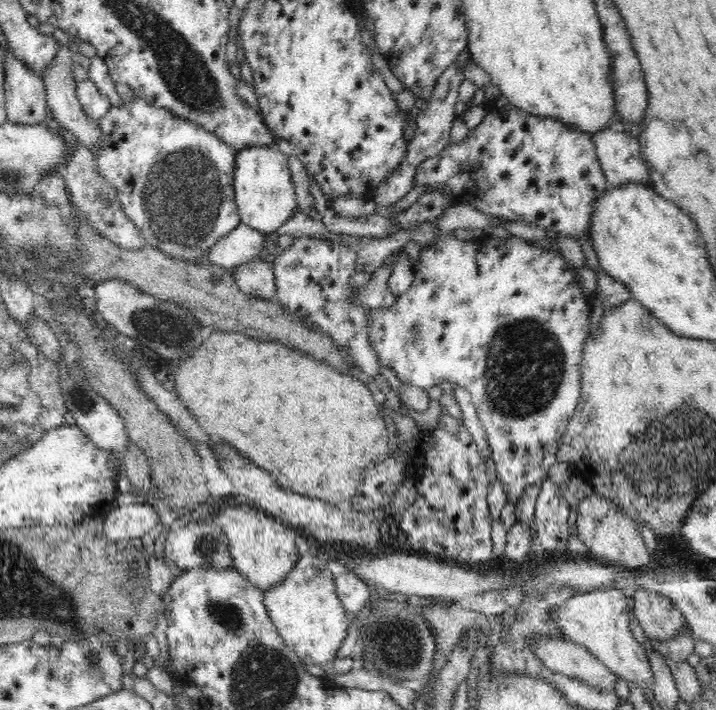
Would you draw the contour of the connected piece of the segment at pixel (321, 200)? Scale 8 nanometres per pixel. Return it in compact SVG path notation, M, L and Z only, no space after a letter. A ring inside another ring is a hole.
M307 174L309 178L309 191L314 198L316 211L322 215L322 223L326 229L338 235L354 235L358 237L383 238L396 234L398 227L390 219L380 216L380 214L370 214L362 218L341 218L332 206L332 202L326 199L326 195L320 189L320 185L314 181L314 177Z

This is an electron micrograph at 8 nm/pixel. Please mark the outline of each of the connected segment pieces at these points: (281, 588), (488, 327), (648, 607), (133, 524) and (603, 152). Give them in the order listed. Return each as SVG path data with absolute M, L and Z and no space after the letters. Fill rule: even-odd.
M298 533L294 541L298 551L294 568L290 570L287 577L284 577L279 585L271 586L270 589L263 591L263 601L271 621L275 624L278 634L283 638L288 650L295 652L305 665L319 664L328 668L336 659L336 651L344 642L348 626L352 622L348 619L348 615L341 605L341 600L336 594L334 577L328 569L329 562L335 558L337 544L333 544L333 553L328 554L327 550L324 551L325 548L322 551L314 549L303 533Z
M447 233L435 241L432 246L422 249L412 287L396 298L392 308L378 308L378 310L370 311L370 322L368 322L370 341L378 356L379 369L381 366L390 367L400 382L410 383L428 391L441 381L448 380L470 393L478 418L487 434L497 476L506 490L508 499L515 502L517 506L520 494L527 486L542 483L542 480L548 478L548 469L557 462L556 451L559 440L563 437L568 421L579 404L581 393L579 364L582 358L582 348L584 348L590 332L590 306L579 286L576 270L561 253L545 250L541 246L533 246L532 242L517 238L512 234L509 234L508 239L483 236L480 239L465 242L457 240L454 234Z
M642 588L629 593L632 614L636 616L647 638L667 642L682 629L690 631L684 615L675 607L671 598Z
M149 501L116 505L103 518L104 532L114 541L141 538L159 522L158 513Z
M608 128L595 132L591 135L591 139L594 141L599 163L610 186L644 183L644 185L651 187L649 165L643 159L641 142L636 133L612 131L612 129Z

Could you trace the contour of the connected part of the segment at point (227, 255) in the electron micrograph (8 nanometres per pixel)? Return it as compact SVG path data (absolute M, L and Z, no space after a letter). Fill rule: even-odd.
M240 223L232 233L218 240L204 262L234 270L248 259L260 256L267 235Z

